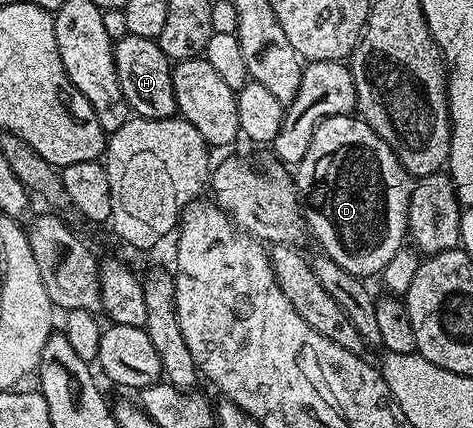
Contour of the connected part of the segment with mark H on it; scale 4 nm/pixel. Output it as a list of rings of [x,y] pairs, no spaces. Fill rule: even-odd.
[[[128,34],[114,44],[114,64],[124,101],[135,116],[148,119],[173,119],[178,115],[176,89],[172,87],[172,60],[160,49],[158,40]]]

